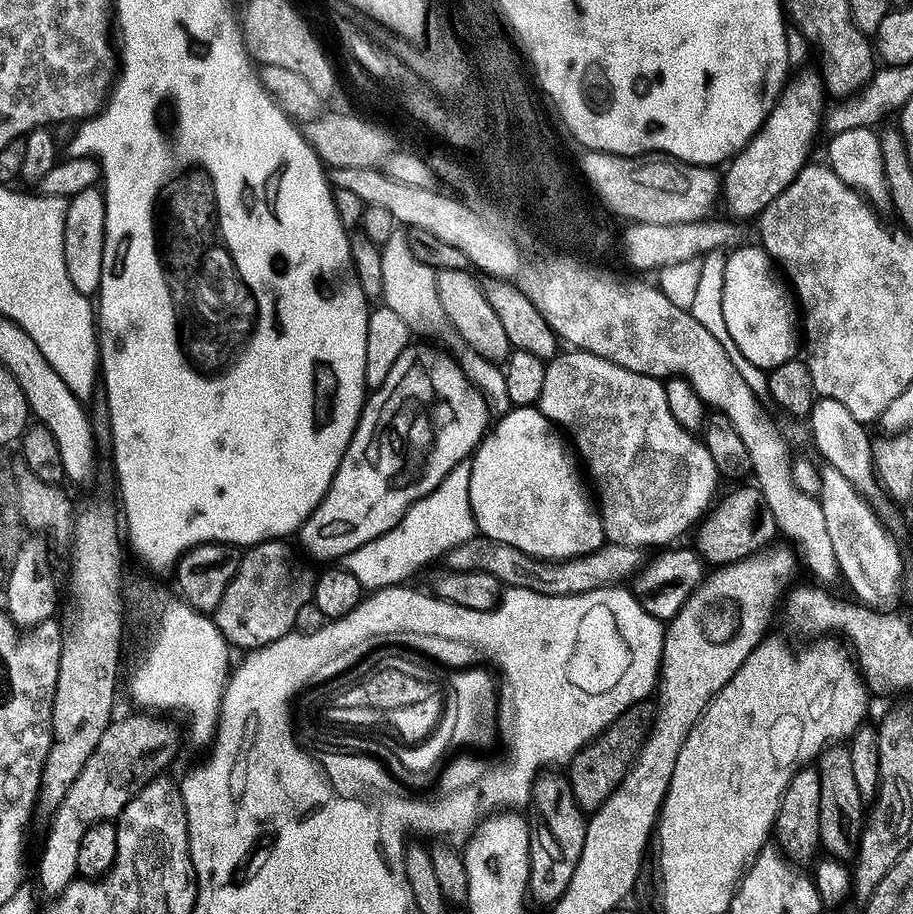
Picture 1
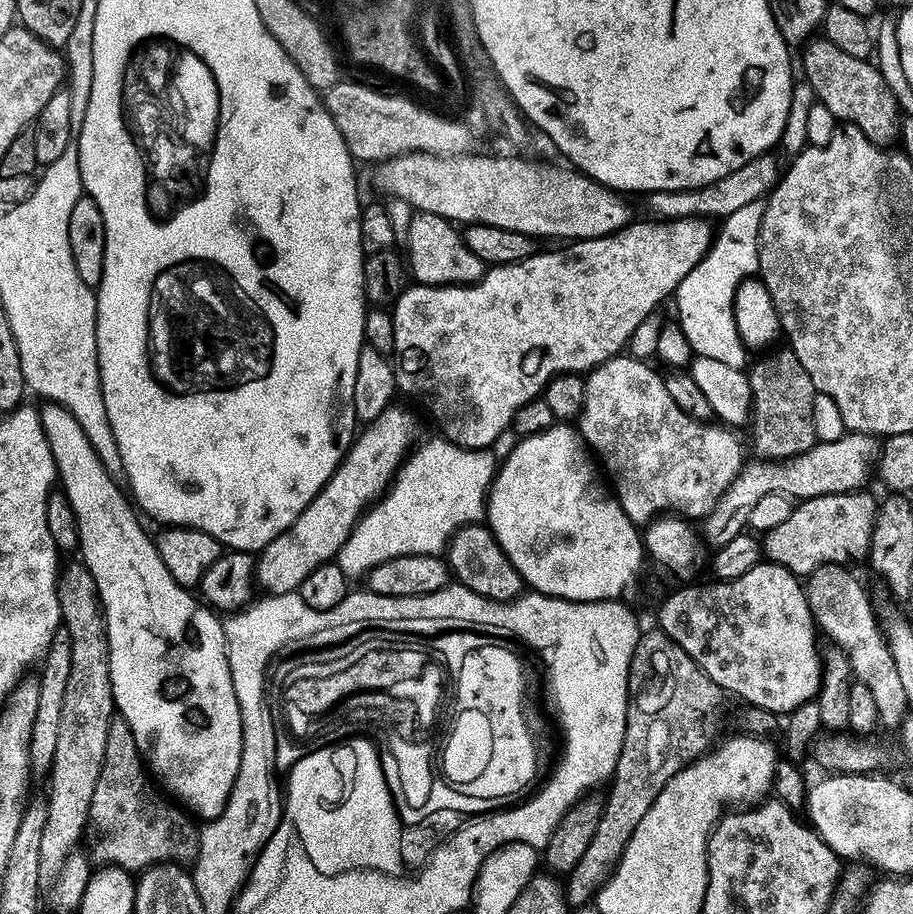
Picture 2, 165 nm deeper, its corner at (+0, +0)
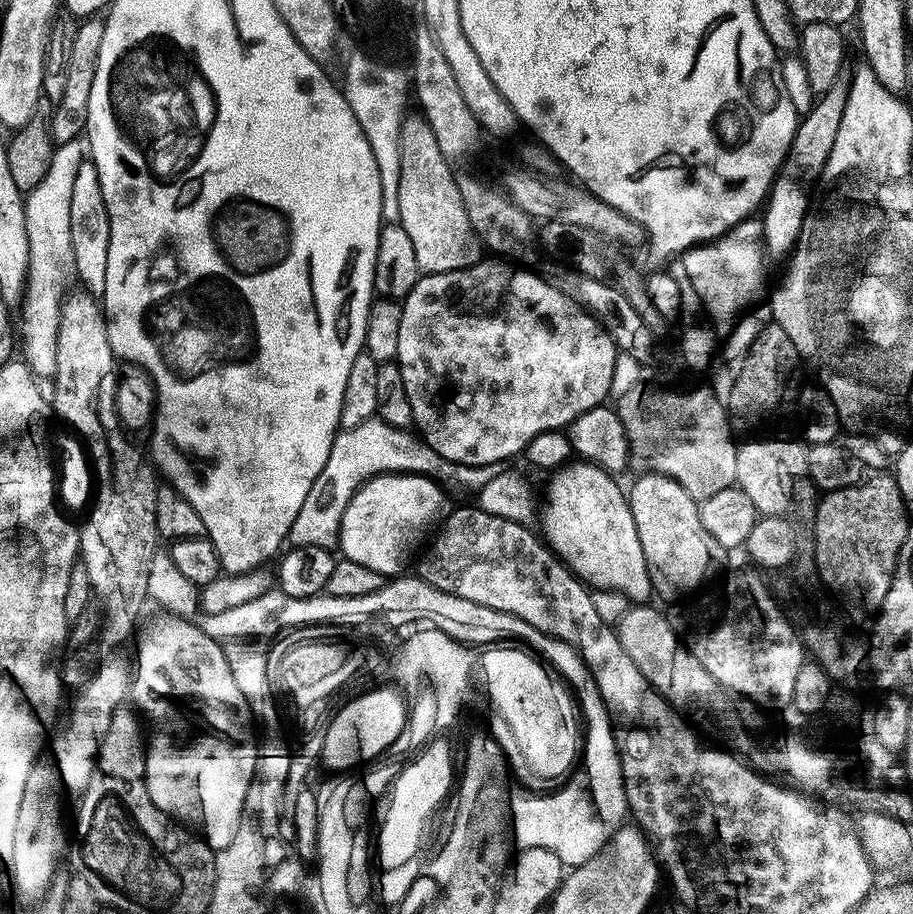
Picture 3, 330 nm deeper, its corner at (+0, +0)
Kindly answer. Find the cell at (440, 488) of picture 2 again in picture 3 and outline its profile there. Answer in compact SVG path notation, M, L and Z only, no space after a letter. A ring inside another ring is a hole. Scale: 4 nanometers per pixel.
M373 418L362 422L362 426L345 428L337 431L334 442L330 446L330 458L326 458L326 466L322 466L322 474L314 478L314 486L310 486L310 494L306 494L306 502L302 502L302 510L298 510L298 518L290 533L296 544L309 544L335 549L340 542L340 523L342 514L360 485L374 476L387 476L390 472L411 472L421 476L431 476L441 485L453 484L456 488L469 488L472 494L480 491L495 475L504 472L505 465L499 464L456 464L452 460L442 458L434 449L425 444L419 435L411 431L395 428L386 421Z

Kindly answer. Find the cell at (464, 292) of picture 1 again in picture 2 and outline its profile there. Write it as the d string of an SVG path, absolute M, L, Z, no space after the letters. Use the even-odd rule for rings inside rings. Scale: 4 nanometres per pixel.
M413 211L406 246L406 268L415 283L472 284L485 274L486 265L470 246L466 246L461 229L438 214Z

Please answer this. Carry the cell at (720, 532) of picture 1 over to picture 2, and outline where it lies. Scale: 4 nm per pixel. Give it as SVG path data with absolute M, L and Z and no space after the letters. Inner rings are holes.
M868 490L838 492L799 501L786 522L763 533L763 555L771 563L781 564L801 578L824 564L847 565L848 560L858 559L860 552L869 551L877 507L877 498Z

